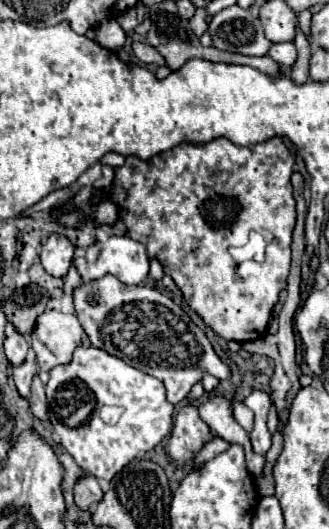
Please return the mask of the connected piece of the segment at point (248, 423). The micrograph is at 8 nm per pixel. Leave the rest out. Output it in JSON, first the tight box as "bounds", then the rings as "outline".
{"bounds":[234,403,254,433],"outline":[[[234,403],[234,417],[236,417],[236,421],[250,433],[250,429],[252,429],[252,425],[254,425],[254,413],[252,413],[248,407],[244,407],[244,405],[240,405],[240,403]]]}

